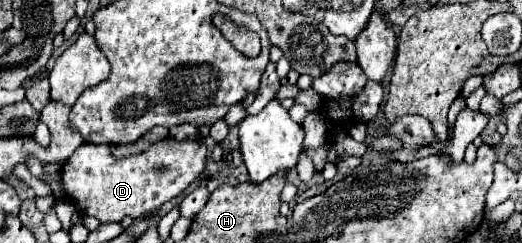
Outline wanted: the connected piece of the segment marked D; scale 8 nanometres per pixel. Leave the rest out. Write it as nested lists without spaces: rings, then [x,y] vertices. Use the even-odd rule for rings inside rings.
[[[161,139],[155,141],[147,147],[147,151],[139,153],[139,155],[131,155],[125,159],[117,159],[111,153],[111,145],[91,145],[91,143],[83,143],[81,147],[75,149],[75,153],[63,163],[61,167],[61,181],[63,181],[63,189],[65,189],[65,197],[73,201],[77,211],[87,211],[87,217],[97,217],[101,223],[113,223],[113,221],[121,221],[123,217],[141,217],[147,211],[155,211],[157,207],[161,207],[165,201],[173,199],[175,195],[179,195],[185,187],[189,187],[189,183],[193,183],[205,169],[205,157],[207,157],[207,149],[203,141],[191,141],[191,143],[181,143],[177,139]]]

